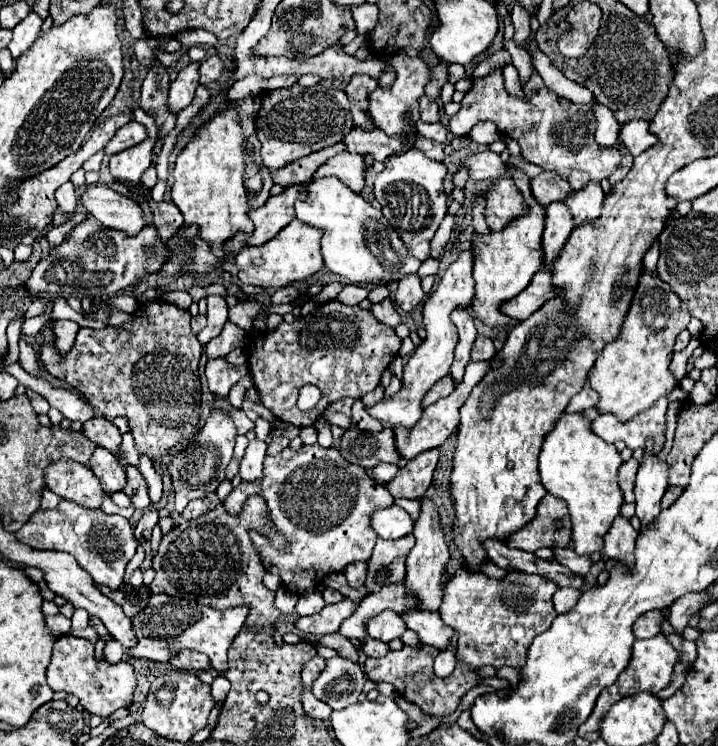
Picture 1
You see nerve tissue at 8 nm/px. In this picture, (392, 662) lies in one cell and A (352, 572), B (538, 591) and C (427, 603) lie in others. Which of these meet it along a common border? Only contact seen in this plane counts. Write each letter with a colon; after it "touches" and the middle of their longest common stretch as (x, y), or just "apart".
A: apart
B: touches (466, 665)
C: apart

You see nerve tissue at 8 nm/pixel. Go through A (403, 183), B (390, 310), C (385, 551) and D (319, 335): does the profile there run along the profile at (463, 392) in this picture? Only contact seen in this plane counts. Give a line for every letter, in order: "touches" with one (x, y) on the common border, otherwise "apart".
A: apart
B: apart
C: apart
D: apart

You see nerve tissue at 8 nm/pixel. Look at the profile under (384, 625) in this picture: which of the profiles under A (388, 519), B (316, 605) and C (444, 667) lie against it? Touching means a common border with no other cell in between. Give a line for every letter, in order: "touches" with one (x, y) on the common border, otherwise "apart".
A: apart
B: apart
C: apart

